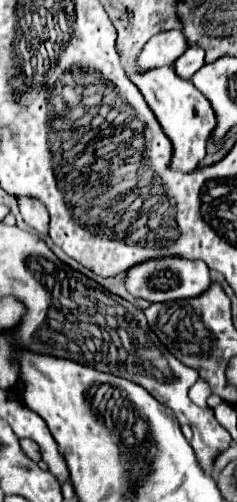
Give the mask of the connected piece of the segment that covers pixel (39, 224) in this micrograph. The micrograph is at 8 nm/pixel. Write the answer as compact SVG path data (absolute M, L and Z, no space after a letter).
M19 196L17 204L19 204L19 210L21 210L21 216L23 216L25 224L29 224L41 236L47 236L47 232L49 232L49 214L47 214L47 208L43 206L43 202L37 200L37 198Z

